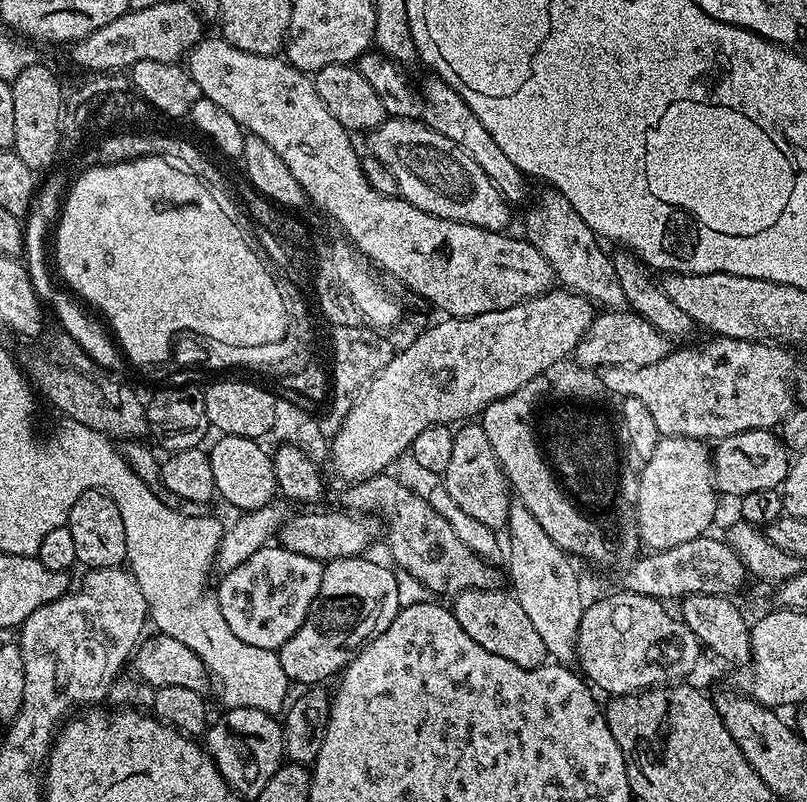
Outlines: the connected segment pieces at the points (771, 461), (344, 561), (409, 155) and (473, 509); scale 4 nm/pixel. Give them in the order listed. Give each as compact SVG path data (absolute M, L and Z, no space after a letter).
M746 430L742 434L725 436L715 445L710 456L712 479L721 493L733 498L751 494L754 490L779 489L784 483L790 463L790 452L784 447L781 437L775 431Z
M347 556L324 564L322 584L302 626L278 649L282 670L286 670L293 685L323 685L332 675L333 679L344 671L357 650L382 634L399 614L401 606L393 569L387 563L368 559Z
M388 118L371 133L370 139L371 155L378 157L392 171L400 196L418 210L491 232L507 229L513 212L508 201L502 198L498 186L486 178L482 166L478 166L466 150L454 146L450 138L438 134L421 120Z
M464 422L455 429L454 447L450 463L442 474L442 487L464 513L482 522L482 526L490 526L493 530L507 529L514 496L494 454L494 446L490 446L490 438L486 438L486 430L482 430L480 423Z

